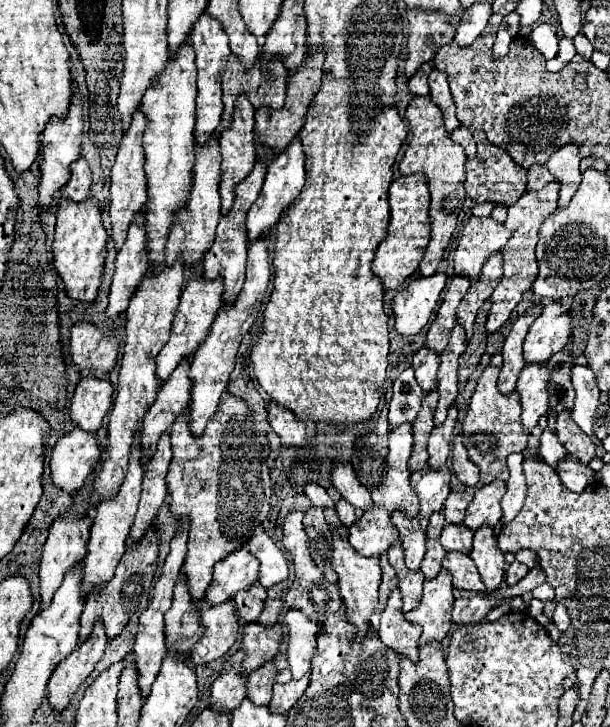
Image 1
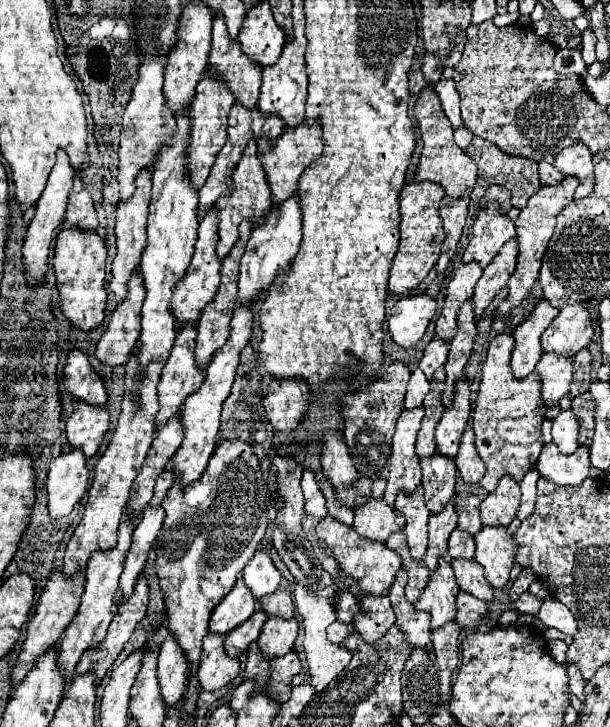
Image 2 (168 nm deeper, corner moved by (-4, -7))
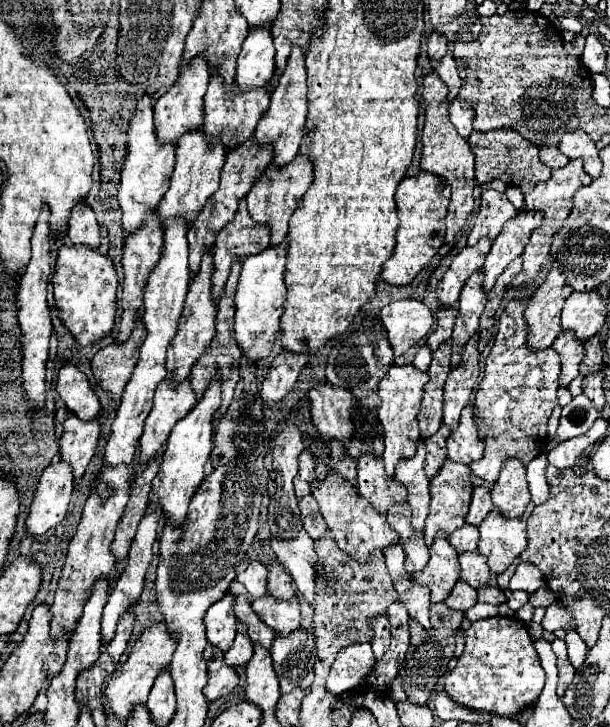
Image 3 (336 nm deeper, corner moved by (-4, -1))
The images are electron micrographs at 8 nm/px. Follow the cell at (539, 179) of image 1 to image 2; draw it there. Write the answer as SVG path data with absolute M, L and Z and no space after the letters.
M541 162L539 164L539 176L541 176L541 184L549 184L549 186L555 186L559 184L565 176L549 162Z

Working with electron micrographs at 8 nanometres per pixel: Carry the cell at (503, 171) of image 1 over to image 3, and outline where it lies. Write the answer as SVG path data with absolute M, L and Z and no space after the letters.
M473 130L469 136L471 150L475 154L475 180L477 184L485 184L493 178L499 178L507 184L519 186L523 194L533 190L541 180L547 180L551 168L539 160L539 148L533 142L527 142L515 130L491 130L491 132L477 132Z

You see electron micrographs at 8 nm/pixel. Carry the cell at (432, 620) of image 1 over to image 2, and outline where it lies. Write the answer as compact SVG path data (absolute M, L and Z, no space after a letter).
M439 558L439 568L431 572L431 578L421 592L421 596L413 602L417 610L431 612L431 628L439 628L451 620L455 620L455 598L459 586L455 582L455 574L449 558Z

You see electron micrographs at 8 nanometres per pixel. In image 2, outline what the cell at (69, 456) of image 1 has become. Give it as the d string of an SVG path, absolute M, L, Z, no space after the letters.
M71 450L51 460L47 472L47 510L51 520L71 514L73 506L83 498L89 488L87 458L81 450Z

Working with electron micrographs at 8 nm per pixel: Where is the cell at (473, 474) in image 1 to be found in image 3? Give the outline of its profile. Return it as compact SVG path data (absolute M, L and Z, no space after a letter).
M465 406L461 412L459 428L449 434L447 456L453 462L471 464L483 458L483 444L479 442L479 432L473 420L473 406Z

